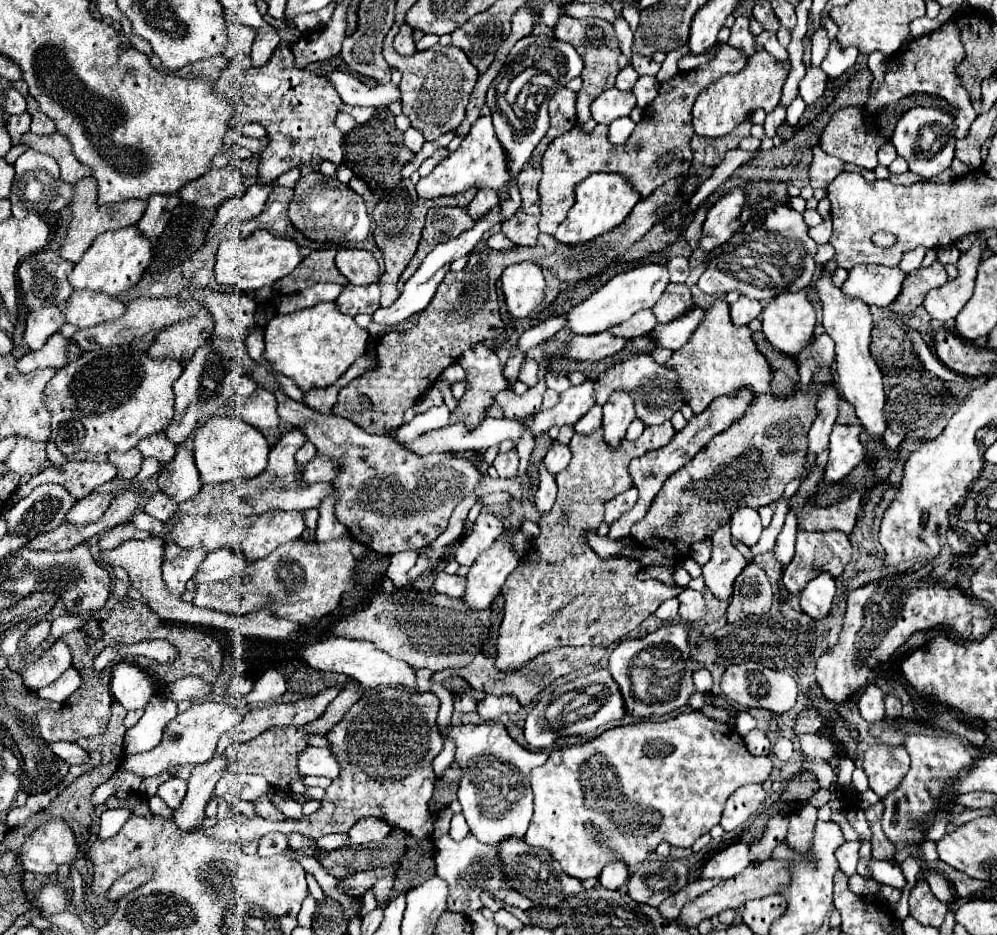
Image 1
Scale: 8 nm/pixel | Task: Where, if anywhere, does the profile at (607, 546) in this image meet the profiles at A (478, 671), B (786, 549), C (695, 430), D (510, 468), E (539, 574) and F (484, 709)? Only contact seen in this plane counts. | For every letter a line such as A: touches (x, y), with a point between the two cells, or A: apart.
A: apart
B: apart
C: touches (616, 539)
D: apart
E: touches (593, 548)
F: apart

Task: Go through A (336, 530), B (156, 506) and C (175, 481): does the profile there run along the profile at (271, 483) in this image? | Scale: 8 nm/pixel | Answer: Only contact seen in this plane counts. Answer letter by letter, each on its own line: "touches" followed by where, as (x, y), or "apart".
A: touches (325, 496)
B: touches (171, 516)
C: touches (196, 493)

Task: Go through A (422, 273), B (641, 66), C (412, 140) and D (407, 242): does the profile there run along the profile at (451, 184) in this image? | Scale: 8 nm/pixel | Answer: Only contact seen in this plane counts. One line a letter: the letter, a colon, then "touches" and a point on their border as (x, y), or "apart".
A: touches (500, 211)
B: apart
C: apart
D: touches (443, 196)

